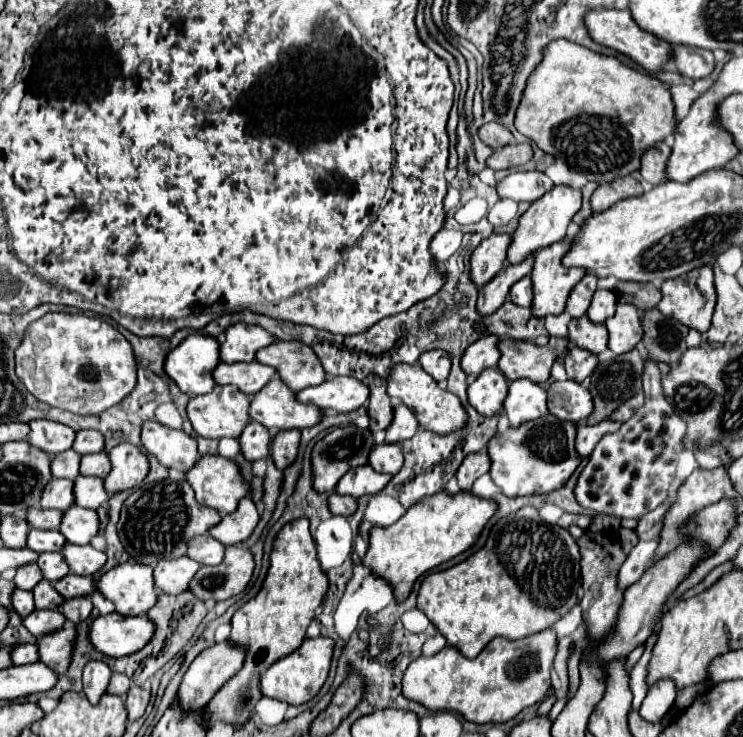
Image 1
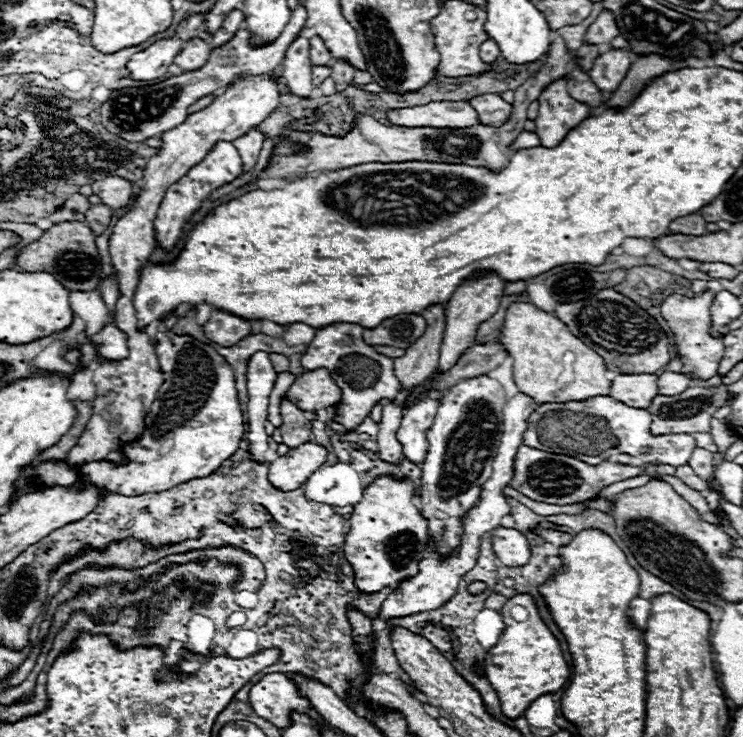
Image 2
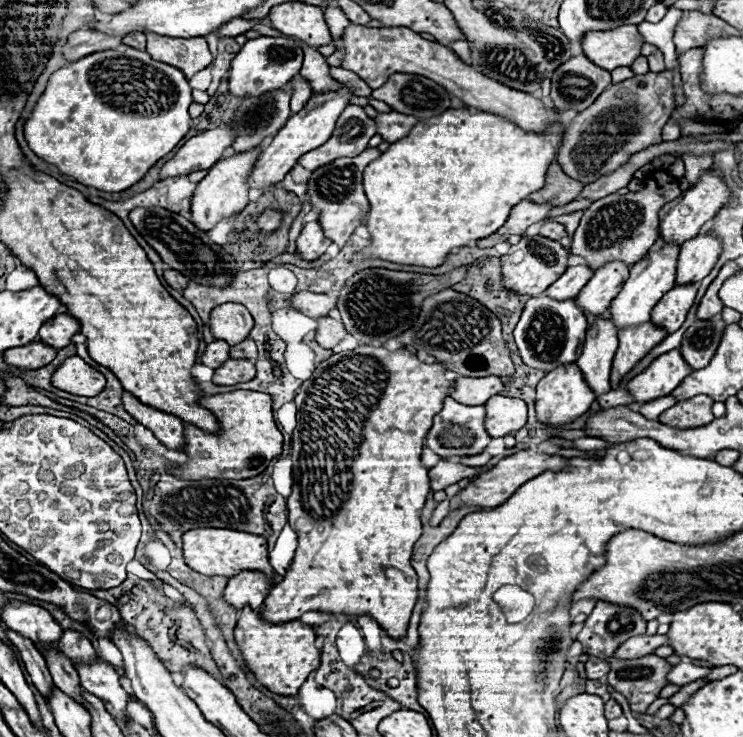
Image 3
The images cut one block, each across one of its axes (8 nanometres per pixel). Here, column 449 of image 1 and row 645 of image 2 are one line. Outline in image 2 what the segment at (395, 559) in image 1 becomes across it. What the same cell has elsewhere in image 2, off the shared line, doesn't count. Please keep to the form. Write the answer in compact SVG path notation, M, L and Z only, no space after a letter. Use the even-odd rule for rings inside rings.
M516 594L504 604L504 632L496 646L492 646L484 658L484 670L488 682L498 692L498 698L502 702L502 712L508 718L518 718L524 714L526 706L534 702L540 694L556 692L560 690L566 680L570 678L570 668L562 656L560 642L554 638L550 628L544 624L544 620L538 614L536 600L530 594ZM510 606L524 606L530 616L526 622L516 622L510 614Z

